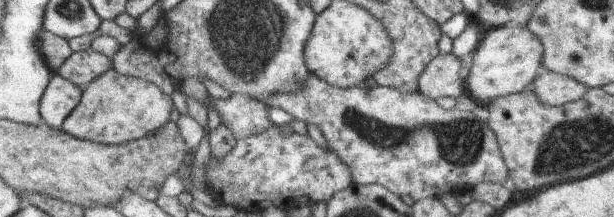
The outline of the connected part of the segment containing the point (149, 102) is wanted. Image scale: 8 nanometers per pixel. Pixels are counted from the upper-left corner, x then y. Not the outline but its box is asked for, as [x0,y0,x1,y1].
[62,67,176,144]

